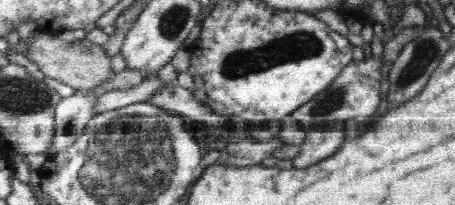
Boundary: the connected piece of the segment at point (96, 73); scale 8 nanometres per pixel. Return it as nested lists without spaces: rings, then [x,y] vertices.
[[[36,30],[36,35],[26,43],[26,51],[22,55],[42,71],[46,79],[58,79],[58,81],[70,85],[75,90],[88,90],[106,83],[106,79],[116,75],[112,69],[112,56],[102,48],[101,45],[94,44],[90,40],[82,37],[79,40],[68,40],[59,35],[50,35]]]

